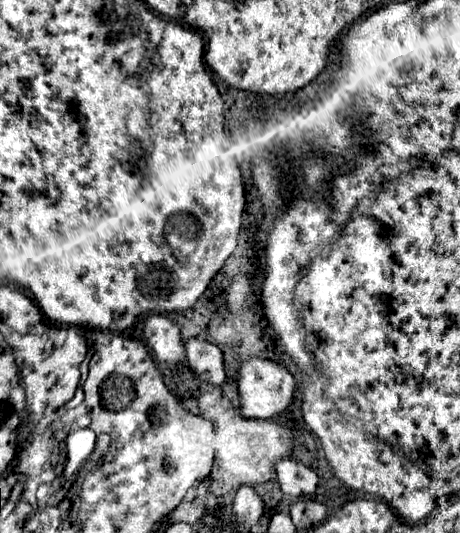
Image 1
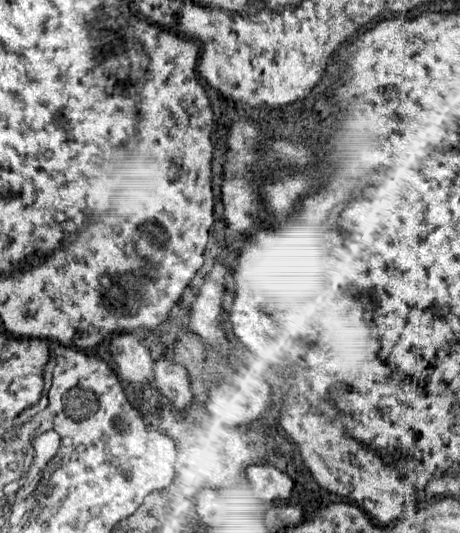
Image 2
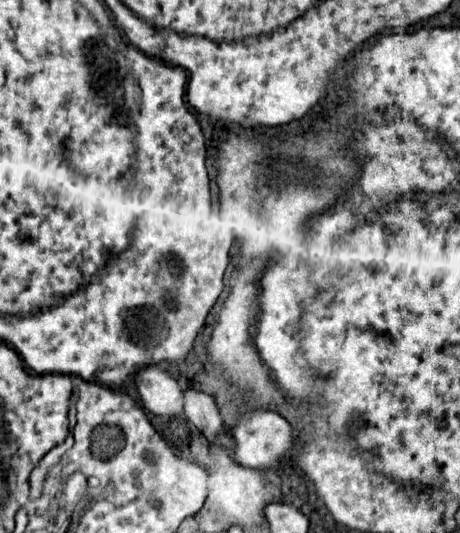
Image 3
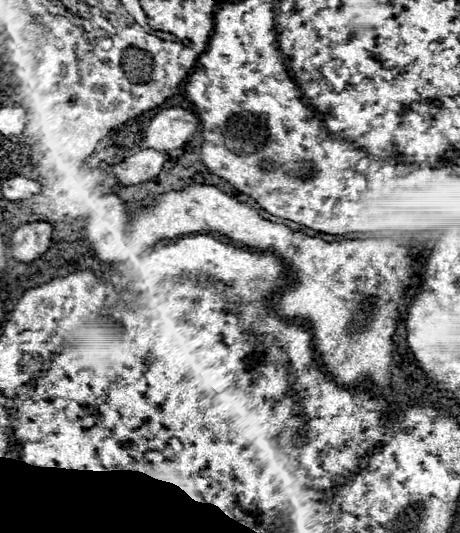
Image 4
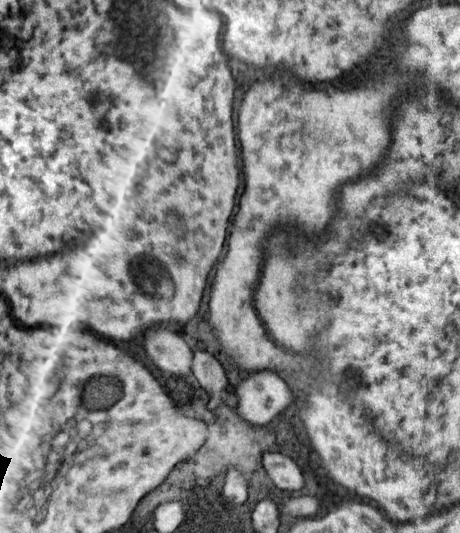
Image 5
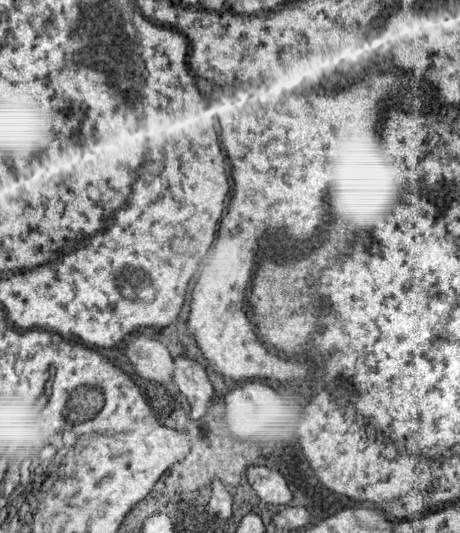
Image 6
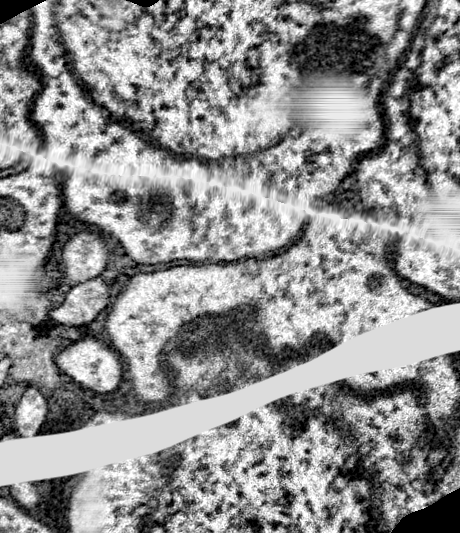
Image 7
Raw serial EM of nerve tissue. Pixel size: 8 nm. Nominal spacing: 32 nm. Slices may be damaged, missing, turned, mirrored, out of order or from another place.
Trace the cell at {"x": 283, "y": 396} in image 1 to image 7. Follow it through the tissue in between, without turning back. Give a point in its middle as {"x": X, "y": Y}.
{"x": 91, "y": 364}

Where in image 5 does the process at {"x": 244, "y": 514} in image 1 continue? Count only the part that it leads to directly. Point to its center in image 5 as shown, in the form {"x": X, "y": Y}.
{"x": 236, "y": 489}

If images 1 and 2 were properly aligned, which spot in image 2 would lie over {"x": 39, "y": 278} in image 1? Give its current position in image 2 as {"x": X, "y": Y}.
{"x": 0, "y": 290}

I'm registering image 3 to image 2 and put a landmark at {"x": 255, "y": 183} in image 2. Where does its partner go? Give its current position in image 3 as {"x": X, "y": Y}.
{"x": 256, "y": 201}

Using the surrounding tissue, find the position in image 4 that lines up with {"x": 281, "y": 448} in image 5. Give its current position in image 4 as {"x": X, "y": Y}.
{"x": 54, "y": 244}

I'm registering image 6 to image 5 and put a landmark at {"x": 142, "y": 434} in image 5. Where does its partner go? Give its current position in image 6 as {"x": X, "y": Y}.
{"x": 125, "y": 445}

